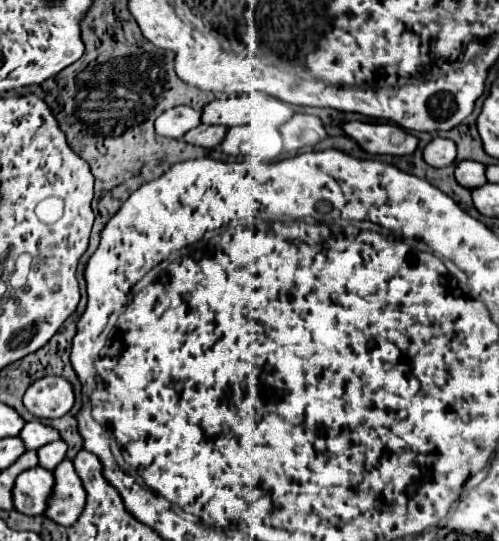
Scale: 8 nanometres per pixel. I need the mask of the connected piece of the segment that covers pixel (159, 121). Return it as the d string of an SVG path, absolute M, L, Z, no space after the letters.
M176 106L160 114L154 122L156 134L166 138L182 138L188 130L200 124L200 112L190 106Z

